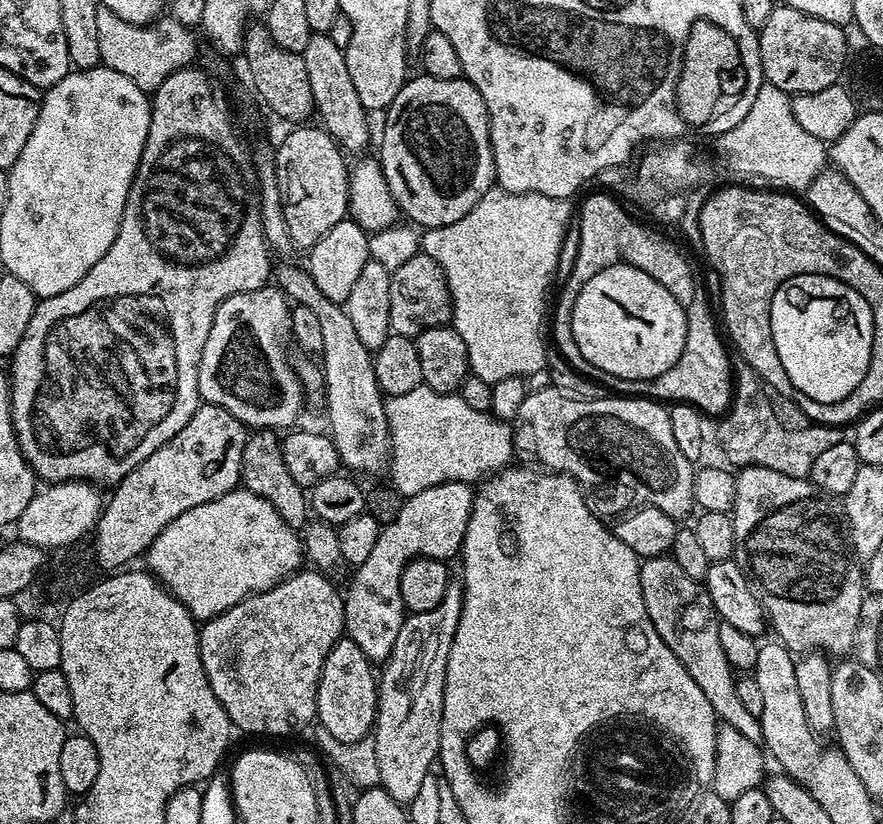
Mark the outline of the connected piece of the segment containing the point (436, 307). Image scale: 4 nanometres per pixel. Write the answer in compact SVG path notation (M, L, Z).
M421 250L410 262L398 266L390 278L390 329L395 335L415 338L422 330L443 328L452 318L452 295L442 266Z

